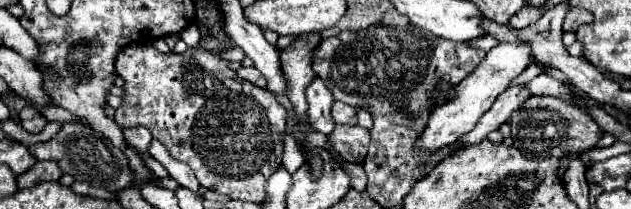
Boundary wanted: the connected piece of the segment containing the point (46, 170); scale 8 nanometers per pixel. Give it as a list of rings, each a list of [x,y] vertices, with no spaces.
[[[37,162],[33,166],[33,170],[29,170],[25,176],[17,178],[19,188],[31,188],[39,182],[47,182],[47,180],[59,180],[61,178],[61,170],[57,170],[57,166],[53,166],[53,162]]]

